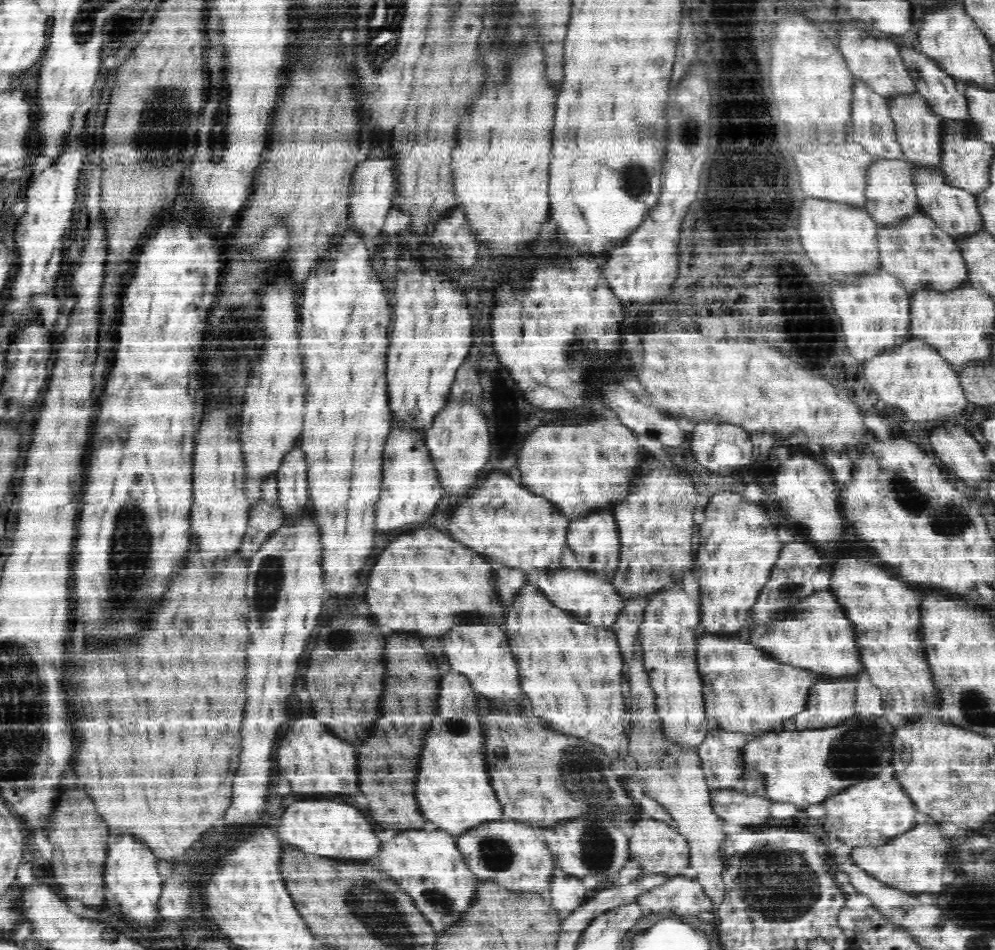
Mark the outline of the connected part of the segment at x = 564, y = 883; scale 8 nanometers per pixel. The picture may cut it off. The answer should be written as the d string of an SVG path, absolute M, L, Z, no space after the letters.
M556 874L553 878L552 904L560 912L560 918L570 916L580 904L586 900L586 888L581 878L570 878L562 874Z

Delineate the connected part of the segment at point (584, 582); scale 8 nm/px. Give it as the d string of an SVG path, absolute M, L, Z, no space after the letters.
M558 569L548 574L540 574L540 580L534 580L538 584L540 592L552 603L552 605L565 610L576 620L593 627L611 628L619 620L627 602L613 587L611 581L598 573L573 569Z

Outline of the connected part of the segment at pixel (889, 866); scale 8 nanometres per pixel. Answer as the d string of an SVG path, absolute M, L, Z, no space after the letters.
M934 821L934 824L926 822L926 824L917 824L886 844L875 847L854 847L851 856L864 870L890 886L898 886L902 890L912 890L912 892L940 892L946 886L944 870L950 870L958 864L952 856L950 842L952 840L940 832L938 822Z

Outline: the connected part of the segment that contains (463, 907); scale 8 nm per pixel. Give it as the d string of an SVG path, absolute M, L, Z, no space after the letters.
M398 832L392 842L384 844L378 858L382 860L382 870L398 880L414 898L416 906L420 906L436 932L442 932L462 920L464 912L474 904L480 880L474 872L470 872L456 840L448 832Z

